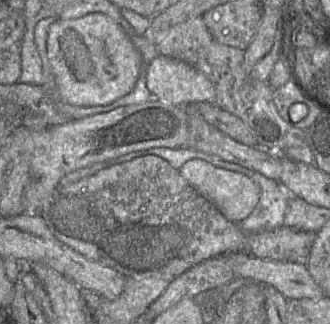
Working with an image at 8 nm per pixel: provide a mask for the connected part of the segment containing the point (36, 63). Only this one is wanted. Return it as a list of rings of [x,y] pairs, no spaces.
[[[35,19],[25,27],[25,32],[20,42],[22,71],[19,81],[16,83],[39,86],[43,84],[42,61],[34,42],[36,24]]]

